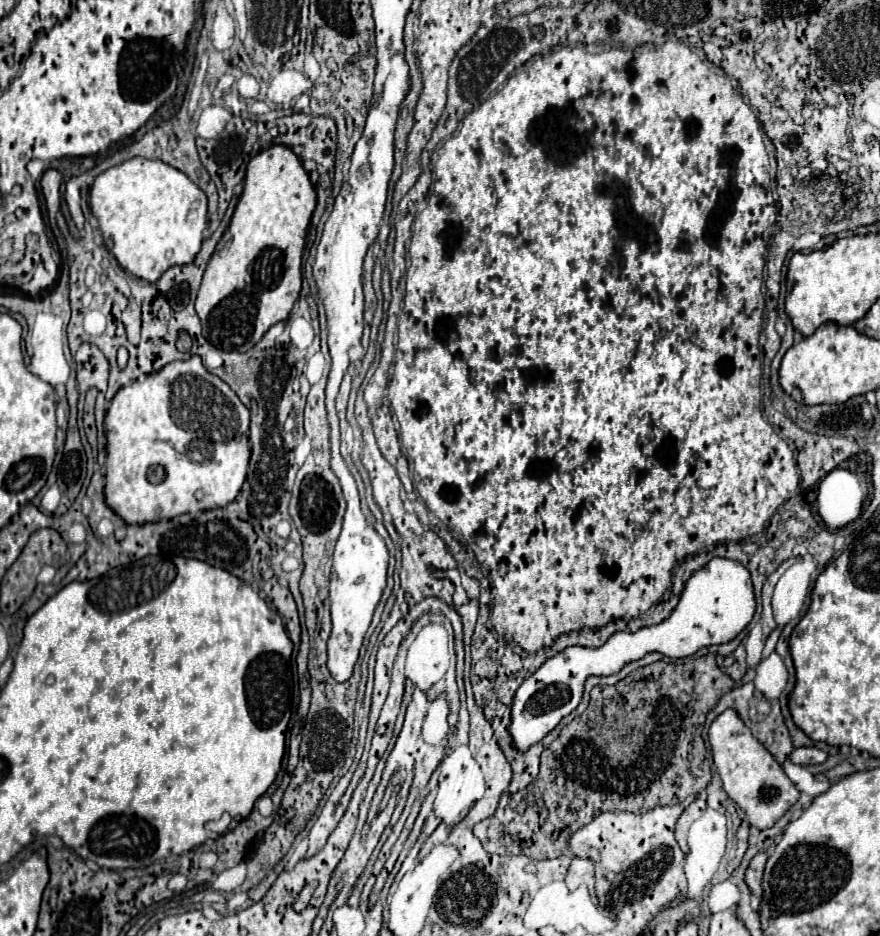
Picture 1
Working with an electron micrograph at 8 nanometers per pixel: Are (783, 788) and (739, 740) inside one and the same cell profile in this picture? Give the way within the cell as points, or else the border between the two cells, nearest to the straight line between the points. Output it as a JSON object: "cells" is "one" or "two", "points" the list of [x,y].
{"cells":"one","points":[[776,782],[746,747]]}

